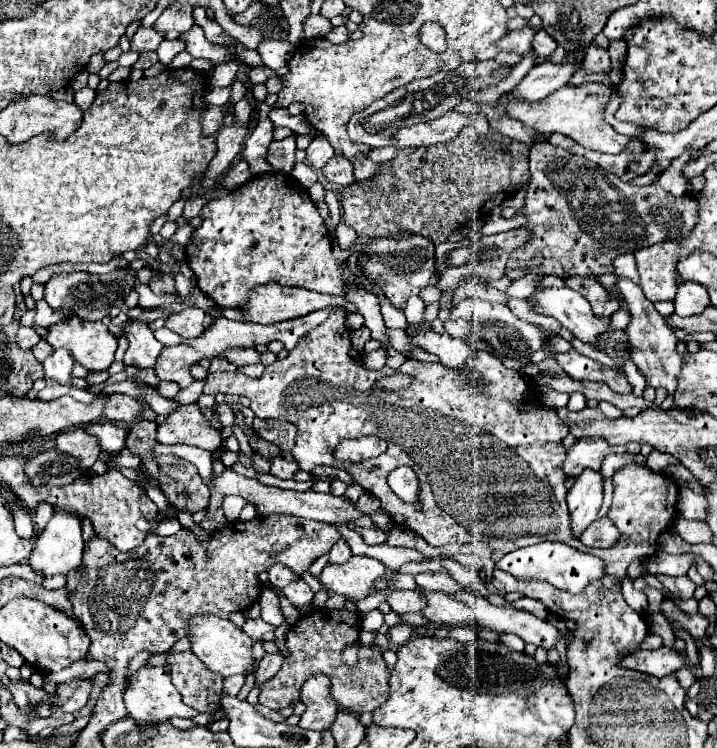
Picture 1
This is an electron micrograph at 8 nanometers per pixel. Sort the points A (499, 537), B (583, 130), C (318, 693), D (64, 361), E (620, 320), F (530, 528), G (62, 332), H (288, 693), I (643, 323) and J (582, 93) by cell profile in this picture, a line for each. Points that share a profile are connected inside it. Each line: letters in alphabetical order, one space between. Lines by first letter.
A F
B J
C
D
E
G
H
I

